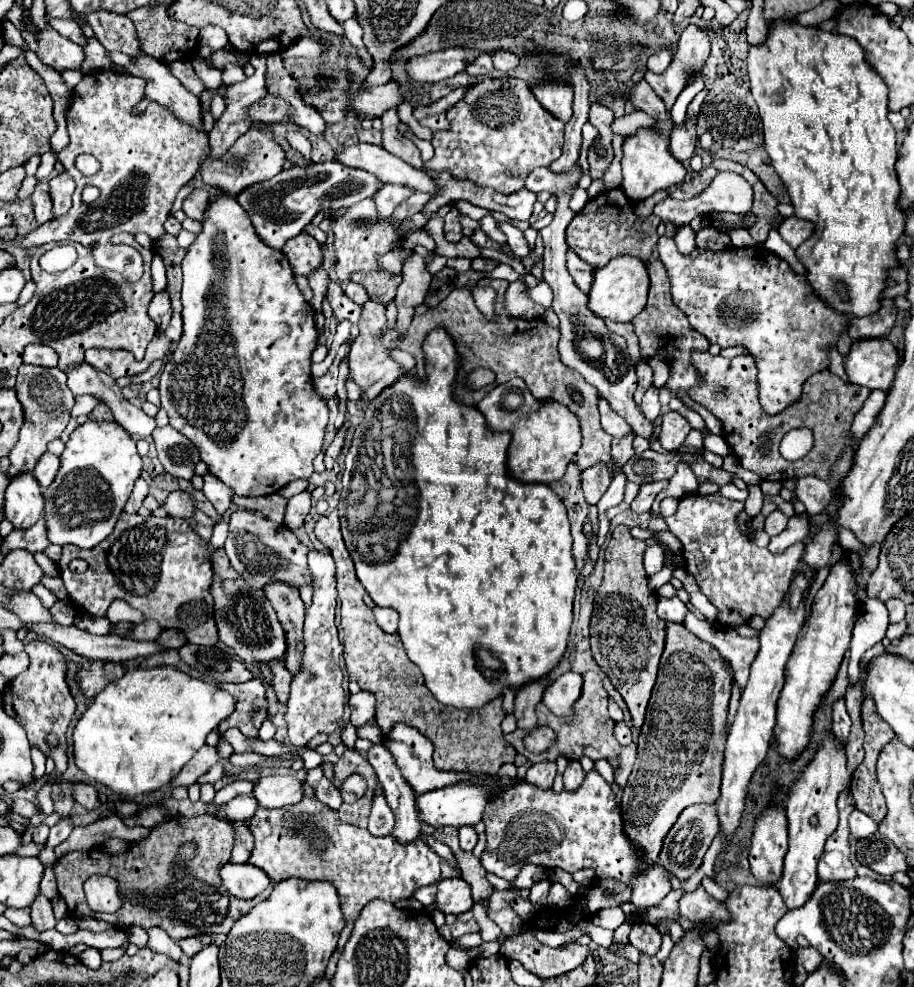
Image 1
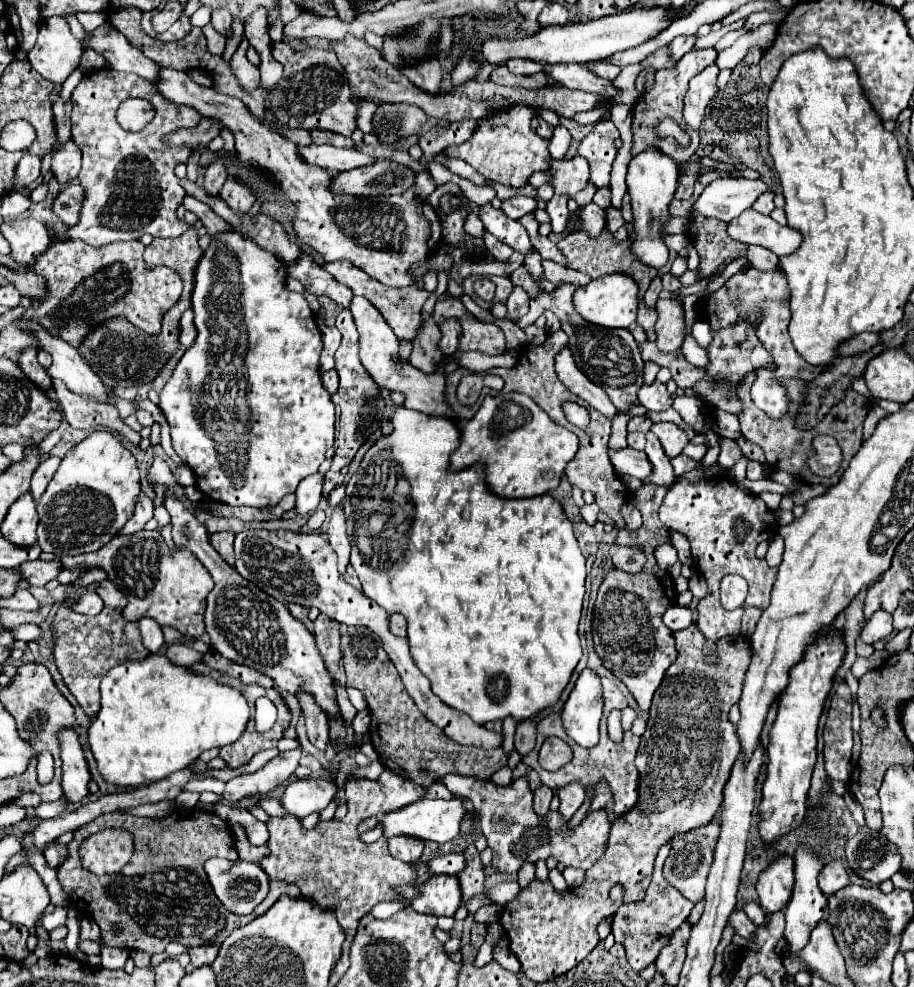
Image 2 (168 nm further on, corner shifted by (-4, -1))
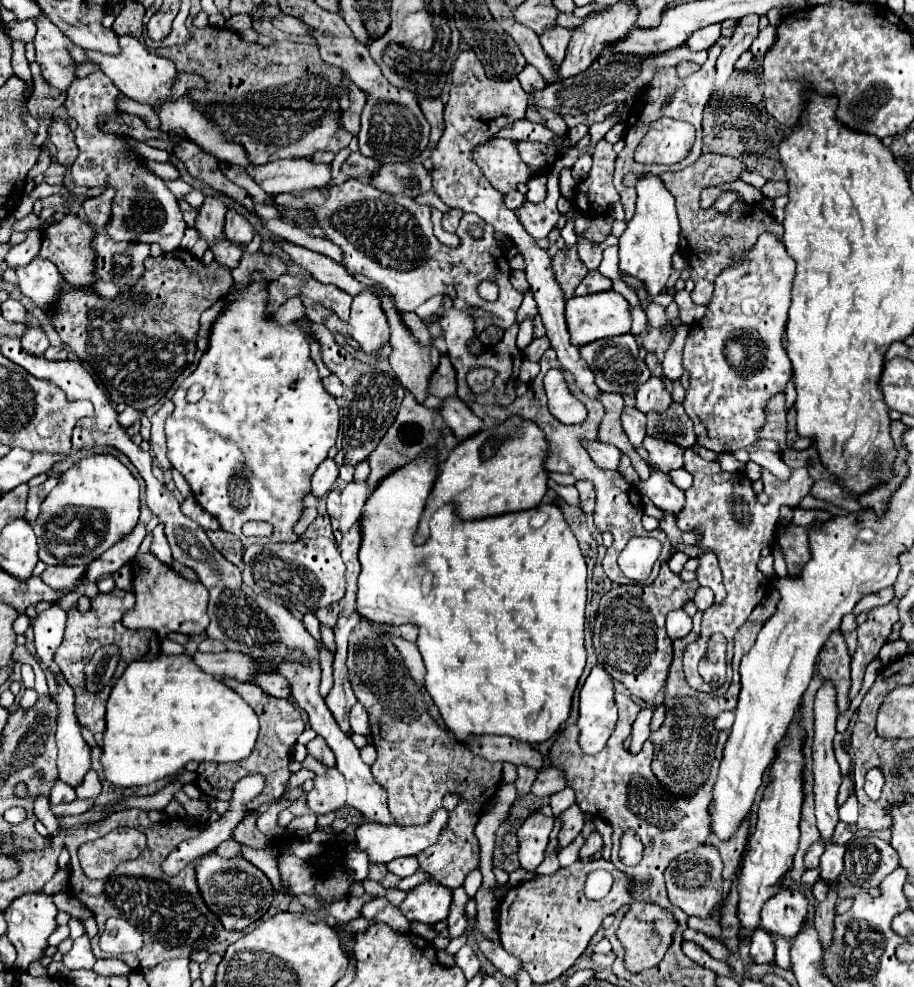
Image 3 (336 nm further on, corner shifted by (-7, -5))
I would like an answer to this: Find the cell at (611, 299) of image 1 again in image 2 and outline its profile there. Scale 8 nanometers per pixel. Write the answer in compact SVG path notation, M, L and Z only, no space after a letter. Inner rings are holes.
M605 275L601 279L591 281L585 287L579 287L573 295L573 305L581 317L585 317L587 323L601 325L607 329L615 327L629 327L637 317L637 285L627 275Z

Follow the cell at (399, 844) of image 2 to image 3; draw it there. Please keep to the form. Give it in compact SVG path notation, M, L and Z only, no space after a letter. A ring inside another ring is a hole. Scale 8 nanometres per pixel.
M400 857L400 859L388 863L388 871L396 873L398 877L408 877L418 871L418 859L416 857Z

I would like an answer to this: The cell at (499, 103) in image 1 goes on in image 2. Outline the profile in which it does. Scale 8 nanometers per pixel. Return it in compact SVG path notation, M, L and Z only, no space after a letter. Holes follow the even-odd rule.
M519 105L505 109L501 113L493 113L487 119L481 121L481 127L471 135L469 141L461 145L451 145L445 149L449 157L463 159L469 163L473 169L477 169L485 179L497 181L507 187L523 187L527 185L527 179L535 171L545 171L551 165L551 155L549 155L549 141L541 139L531 131L531 121L537 115L533 109Z

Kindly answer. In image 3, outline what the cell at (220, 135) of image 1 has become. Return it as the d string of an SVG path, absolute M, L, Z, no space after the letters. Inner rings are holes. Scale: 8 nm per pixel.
M208 195L198 209L196 217L196 229L202 239L212 243L216 237L224 237L224 215L226 205L216 195Z

